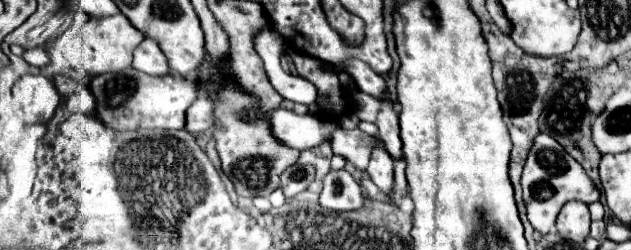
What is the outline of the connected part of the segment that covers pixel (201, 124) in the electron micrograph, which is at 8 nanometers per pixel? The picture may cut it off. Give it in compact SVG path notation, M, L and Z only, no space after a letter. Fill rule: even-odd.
M200 96L186 112L186 130L192 134L204 132L214 124L214 100Z

